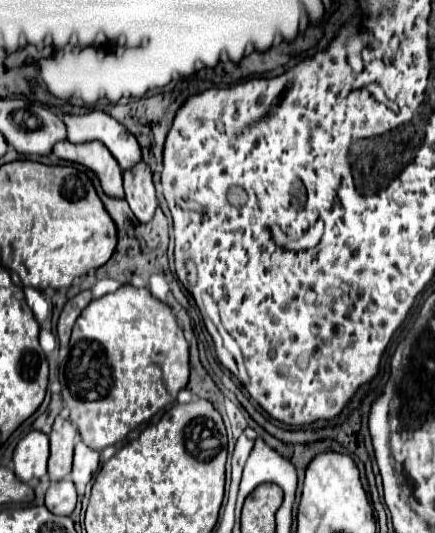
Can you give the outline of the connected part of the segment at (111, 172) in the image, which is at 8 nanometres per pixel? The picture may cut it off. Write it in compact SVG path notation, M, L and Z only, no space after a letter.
M68 140L56 144L52 148L52 154L56 154L60 160L80 162L86 168L94 170L100 178L100 184L104 192L112 198L124 198L122 190L122 168L110 154L110 150L104 144L98 142L86 142L86 144L70 144Z

